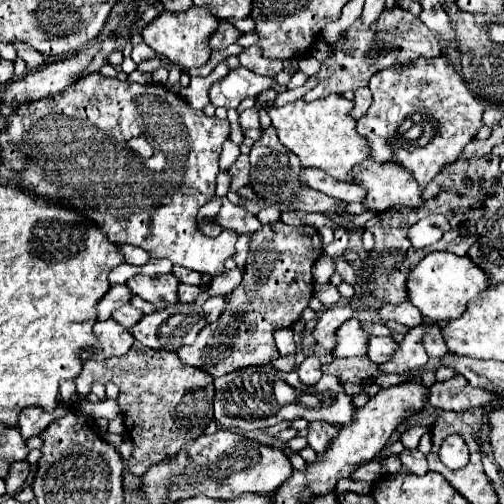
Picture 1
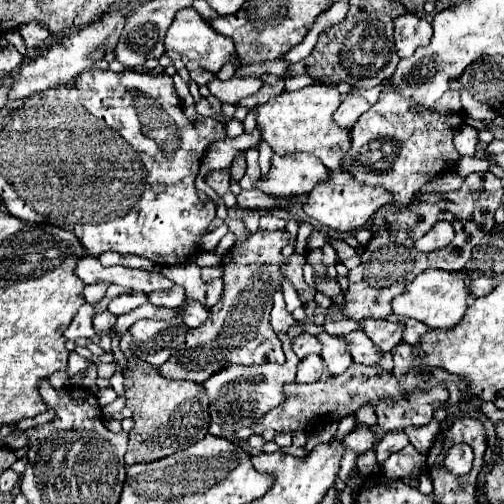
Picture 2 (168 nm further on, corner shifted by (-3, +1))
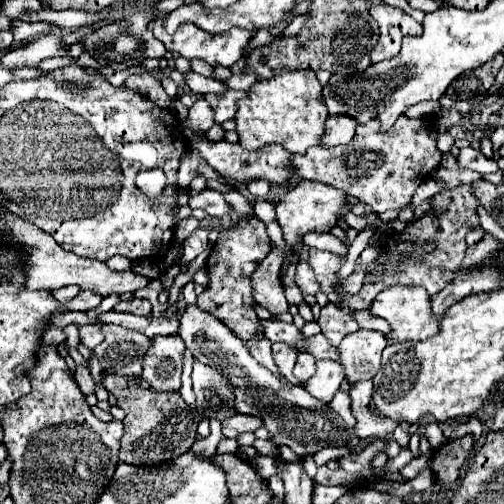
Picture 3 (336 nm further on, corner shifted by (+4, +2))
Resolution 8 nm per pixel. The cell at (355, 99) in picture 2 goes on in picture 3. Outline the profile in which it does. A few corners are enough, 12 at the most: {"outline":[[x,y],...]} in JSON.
{"outline":[[331,115],[325,121],[321,147],[353,139],[353,119]]}

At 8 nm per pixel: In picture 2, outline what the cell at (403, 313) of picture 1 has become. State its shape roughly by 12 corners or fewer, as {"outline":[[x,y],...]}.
{"outline":[[386,318],[360,322],[368,338],[382,350],[402,342],[404,324]]}

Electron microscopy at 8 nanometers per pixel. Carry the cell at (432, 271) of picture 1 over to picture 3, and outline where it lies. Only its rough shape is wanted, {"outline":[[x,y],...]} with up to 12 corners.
{"outline":[[423,287],[383,289],[371,315],[389,323],[387,345],[425,341],[439,317]]}

